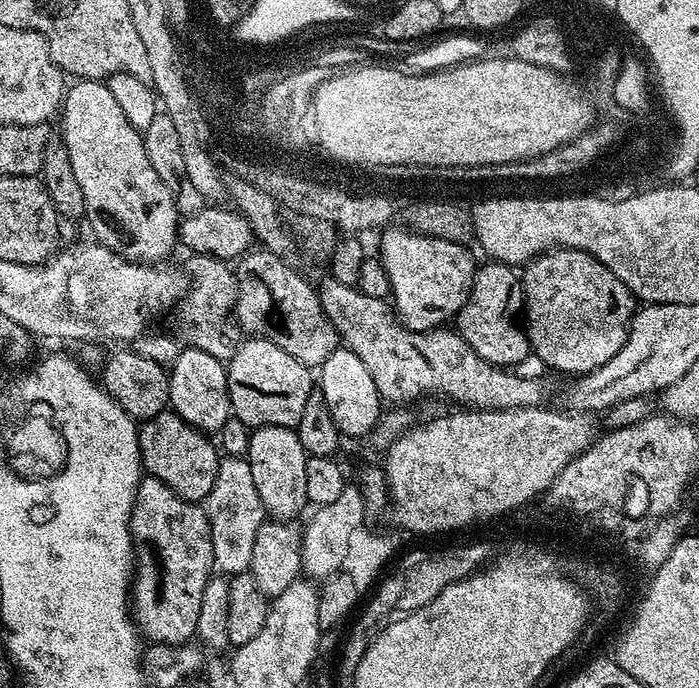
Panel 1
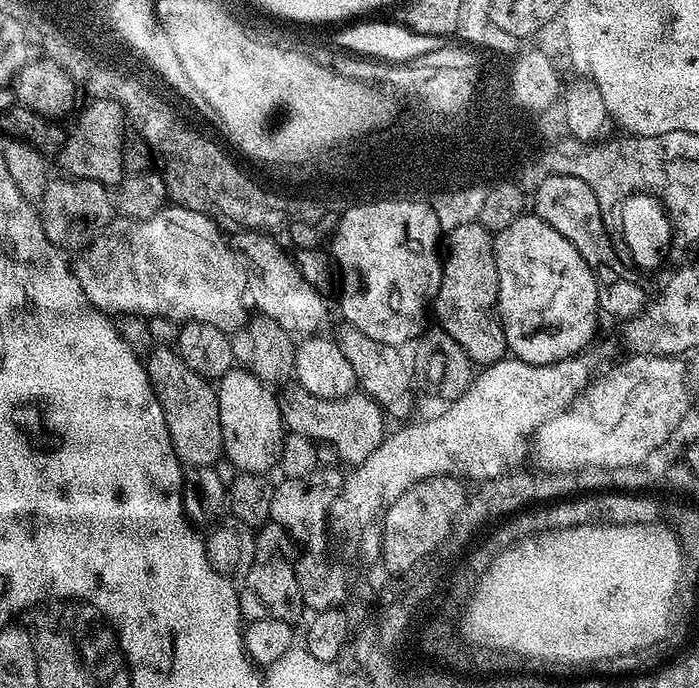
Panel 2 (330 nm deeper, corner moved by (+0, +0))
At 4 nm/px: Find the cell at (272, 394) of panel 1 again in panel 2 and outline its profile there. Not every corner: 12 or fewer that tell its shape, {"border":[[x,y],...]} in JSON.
{"border":[[293,387],[280,400],[288,432],[366,462],[386,417],[353,390],[318,398]]}

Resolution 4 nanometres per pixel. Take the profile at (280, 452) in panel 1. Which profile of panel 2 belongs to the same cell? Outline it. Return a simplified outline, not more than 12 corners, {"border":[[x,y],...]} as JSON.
{"border":[[236,366],[216,388],[224,456],[271,473],[286,435],[280,400]]}

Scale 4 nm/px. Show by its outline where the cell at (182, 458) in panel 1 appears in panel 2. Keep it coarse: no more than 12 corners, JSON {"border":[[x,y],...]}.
{"border":[[175,347],[146,356],[181,465],[224,456],[216,388]]}

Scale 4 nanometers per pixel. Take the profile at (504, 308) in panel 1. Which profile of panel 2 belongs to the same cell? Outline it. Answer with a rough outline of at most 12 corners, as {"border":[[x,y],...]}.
{"border":[[493,233],[446,236],[435,323],[473,365],[505,359]]}

